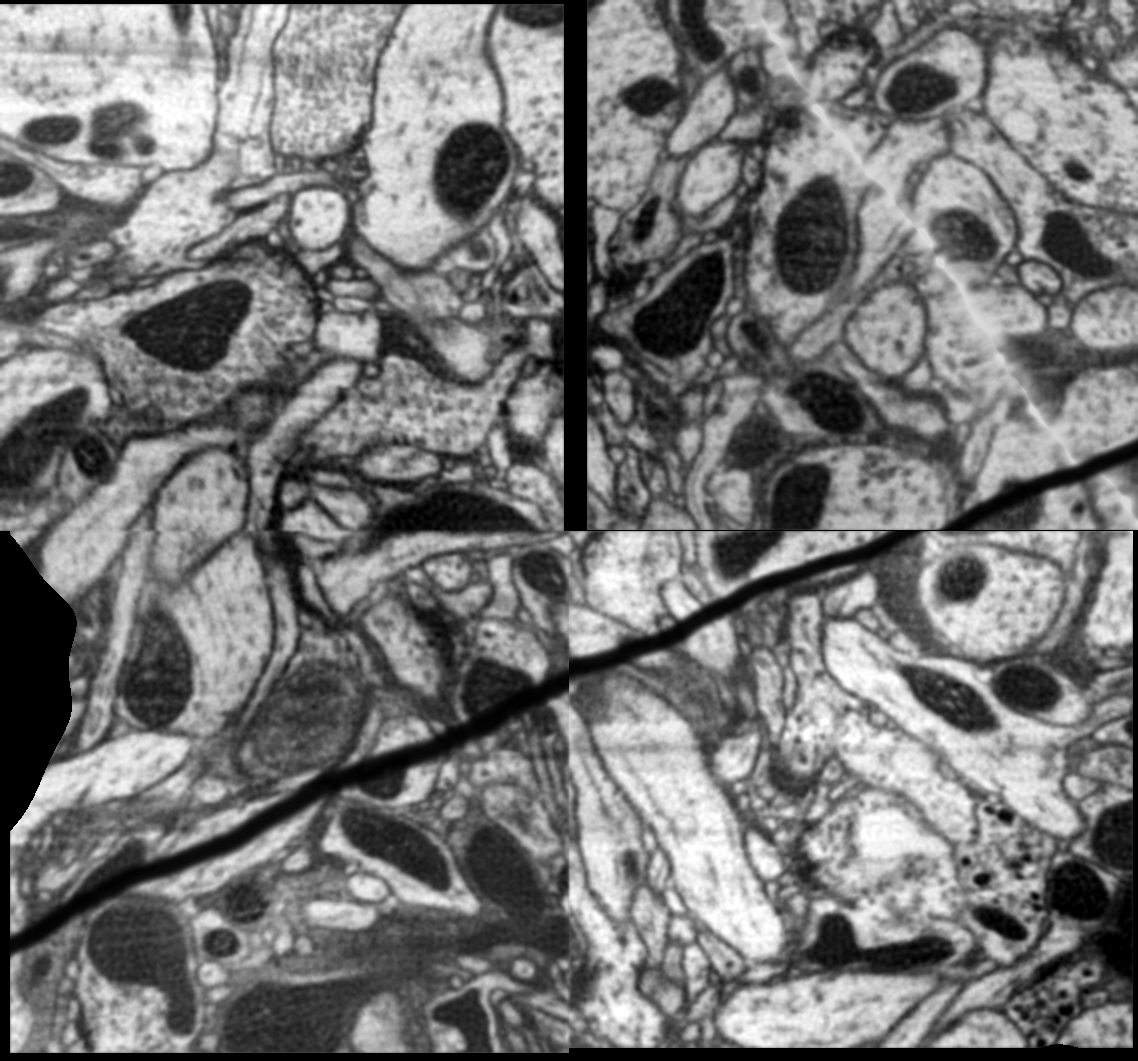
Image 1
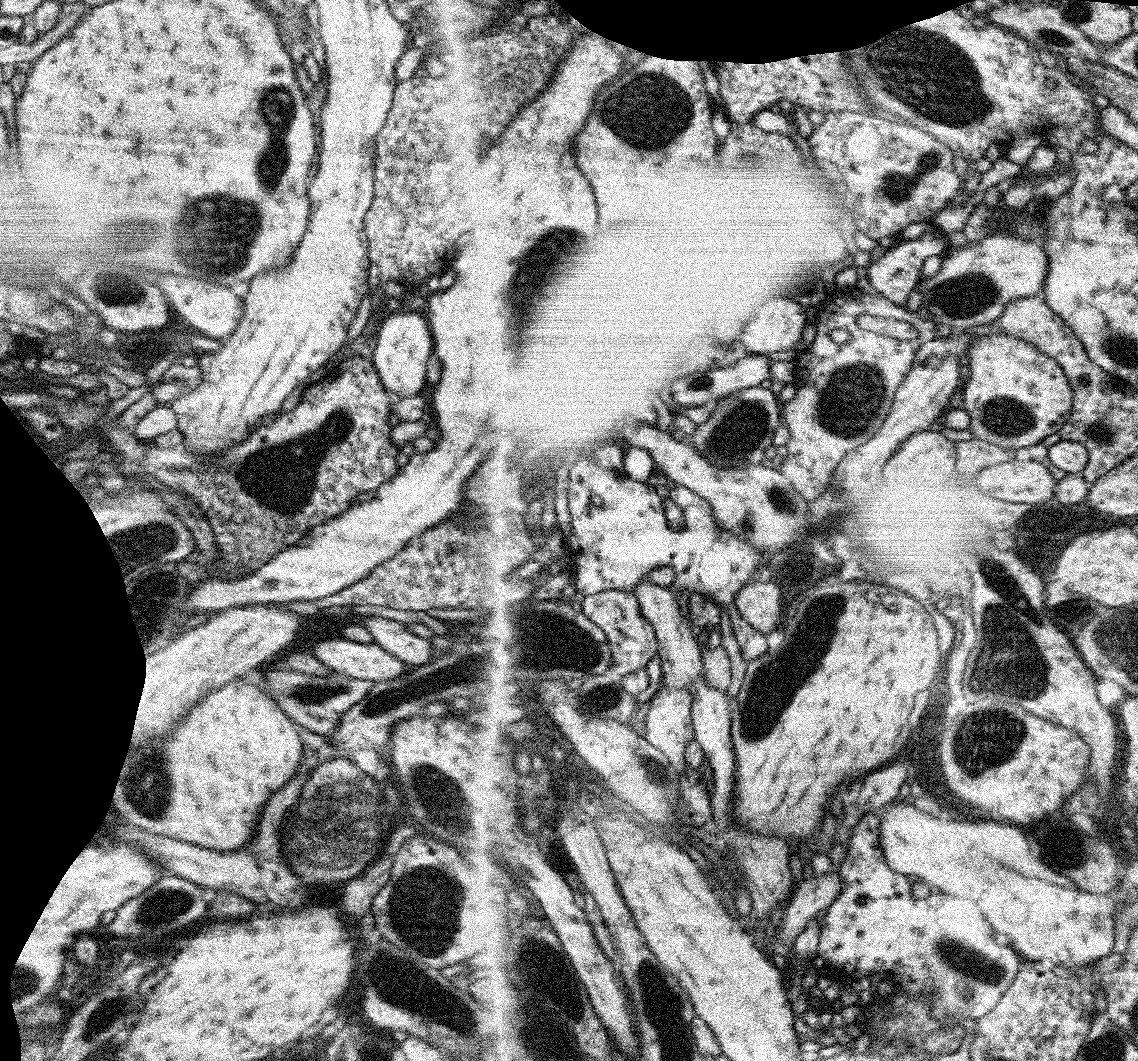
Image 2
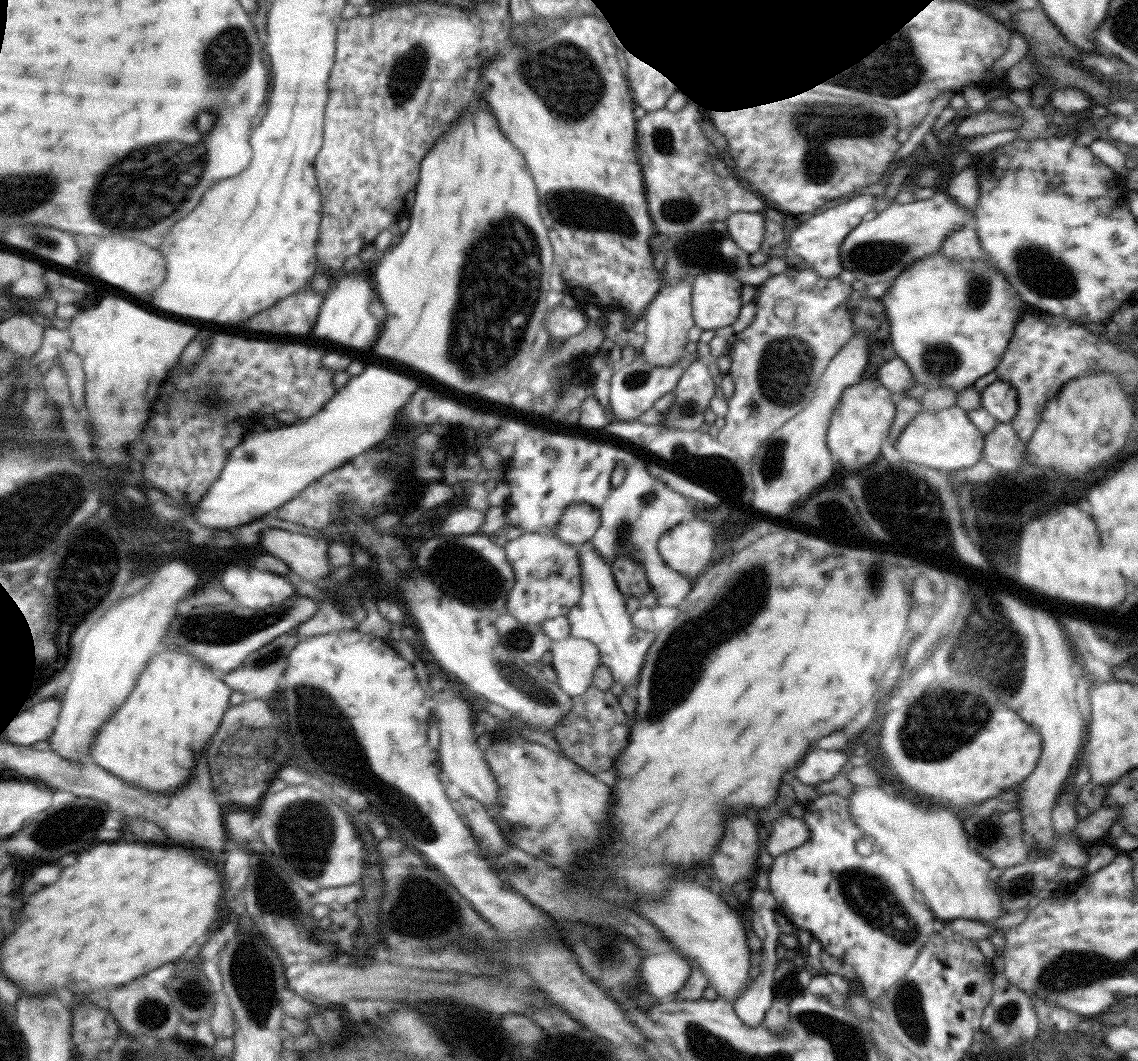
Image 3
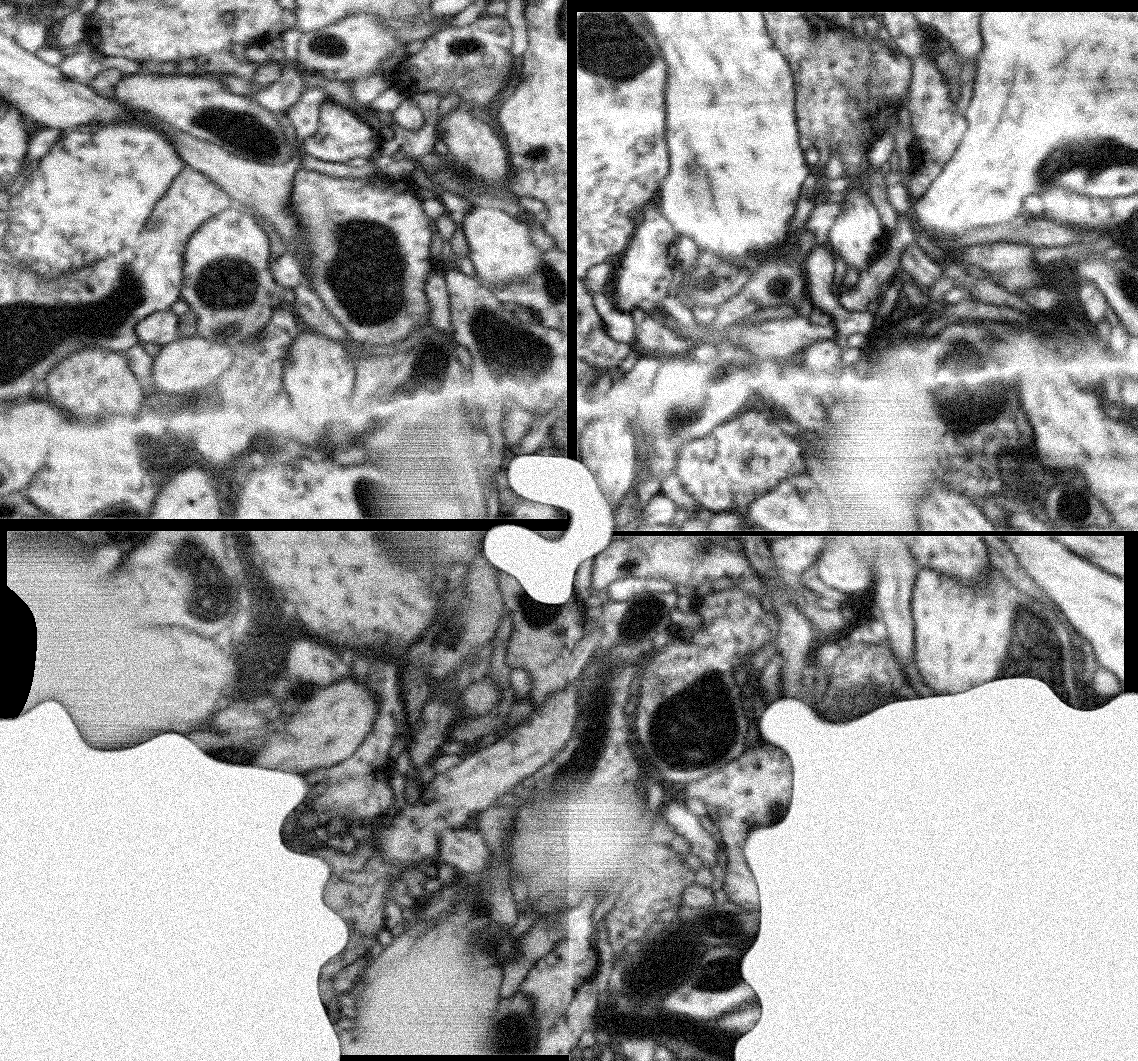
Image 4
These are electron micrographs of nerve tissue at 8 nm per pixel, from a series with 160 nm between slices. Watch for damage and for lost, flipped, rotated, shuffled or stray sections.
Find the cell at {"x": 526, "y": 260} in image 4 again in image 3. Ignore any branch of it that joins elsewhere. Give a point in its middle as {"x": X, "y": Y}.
{"x": 715, "y": 299}

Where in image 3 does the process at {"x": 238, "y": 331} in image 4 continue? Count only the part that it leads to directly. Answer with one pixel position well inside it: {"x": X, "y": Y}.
{"x": 955, "y": 323}

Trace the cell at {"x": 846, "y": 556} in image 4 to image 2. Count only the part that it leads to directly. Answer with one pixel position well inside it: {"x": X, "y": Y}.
{"x": 369, "y": 662}

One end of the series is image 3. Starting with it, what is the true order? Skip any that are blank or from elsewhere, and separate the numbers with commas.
3, 2, 1, 4

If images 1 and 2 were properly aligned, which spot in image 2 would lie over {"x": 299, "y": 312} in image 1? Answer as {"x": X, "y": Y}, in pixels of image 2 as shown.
{"x": 385, "y": 456}

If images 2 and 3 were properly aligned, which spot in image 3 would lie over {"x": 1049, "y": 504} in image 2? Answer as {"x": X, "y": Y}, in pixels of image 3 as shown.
{"x": 988, "y": 475}

